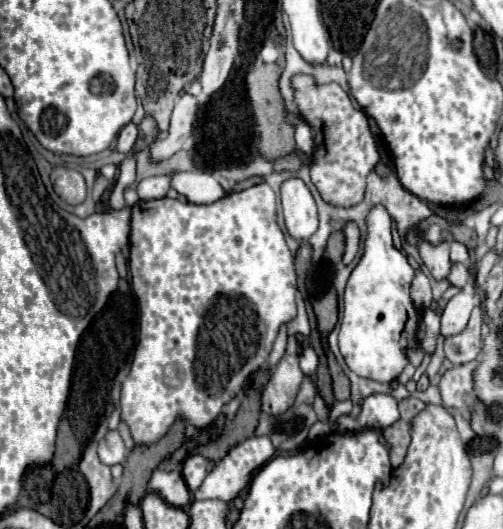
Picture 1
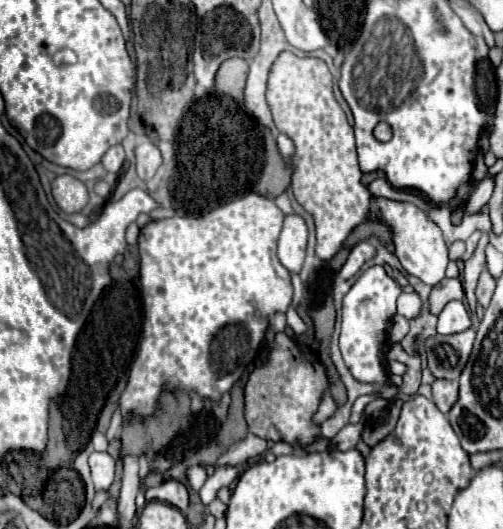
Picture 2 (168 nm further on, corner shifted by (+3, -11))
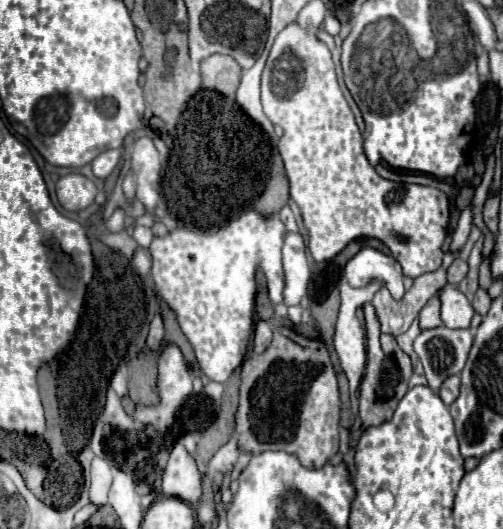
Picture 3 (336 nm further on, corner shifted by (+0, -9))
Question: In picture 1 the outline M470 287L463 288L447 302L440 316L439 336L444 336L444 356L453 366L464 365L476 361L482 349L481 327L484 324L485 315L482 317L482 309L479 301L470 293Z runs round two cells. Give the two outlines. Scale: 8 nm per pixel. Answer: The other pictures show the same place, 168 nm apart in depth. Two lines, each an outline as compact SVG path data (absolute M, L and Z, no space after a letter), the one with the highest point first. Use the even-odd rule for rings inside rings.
M470 287L463 288L447 302L440 316L439 336L444 336L444 338L456 336L466 328L472 310L479 305L479 301L474 299L470 290Z
M481 305L472 310L470 320L466 328L456 336L444 338L443 350L445 359L453 366L464 365L476 361L482 349L481 327L484 324L485 315L482 317Z

